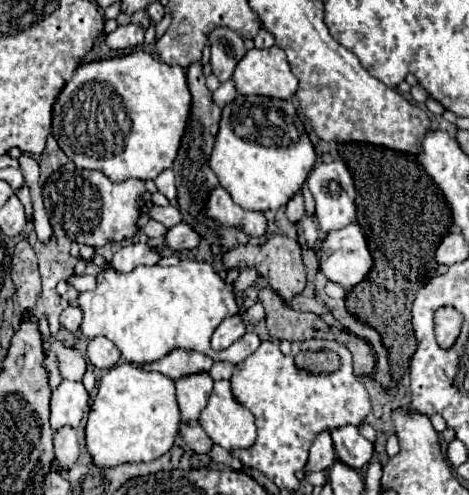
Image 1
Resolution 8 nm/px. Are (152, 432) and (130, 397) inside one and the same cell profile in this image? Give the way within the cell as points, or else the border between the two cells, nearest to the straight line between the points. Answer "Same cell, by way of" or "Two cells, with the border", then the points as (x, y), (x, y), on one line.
Same cell, by way of (139, 415)

